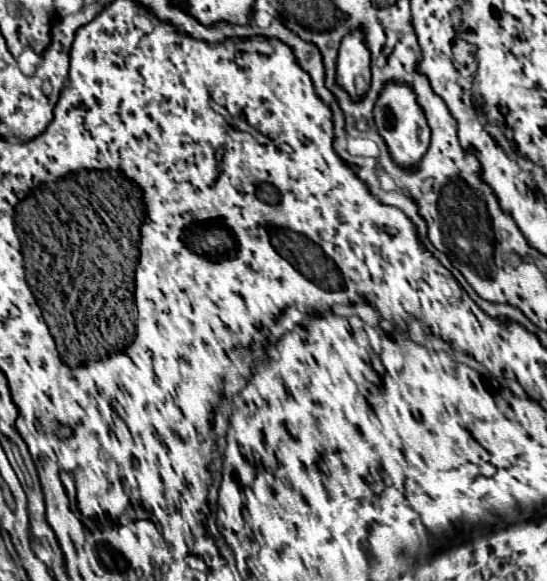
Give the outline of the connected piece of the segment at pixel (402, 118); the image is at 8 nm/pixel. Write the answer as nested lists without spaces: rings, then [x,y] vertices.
[[[388,82],[374,104],[374,120],[380,136],[386,140],[394,162],[400,166],[414,166],[428,150],[430,128],[422,106],[416,102],[416,94],[408,82]]]

